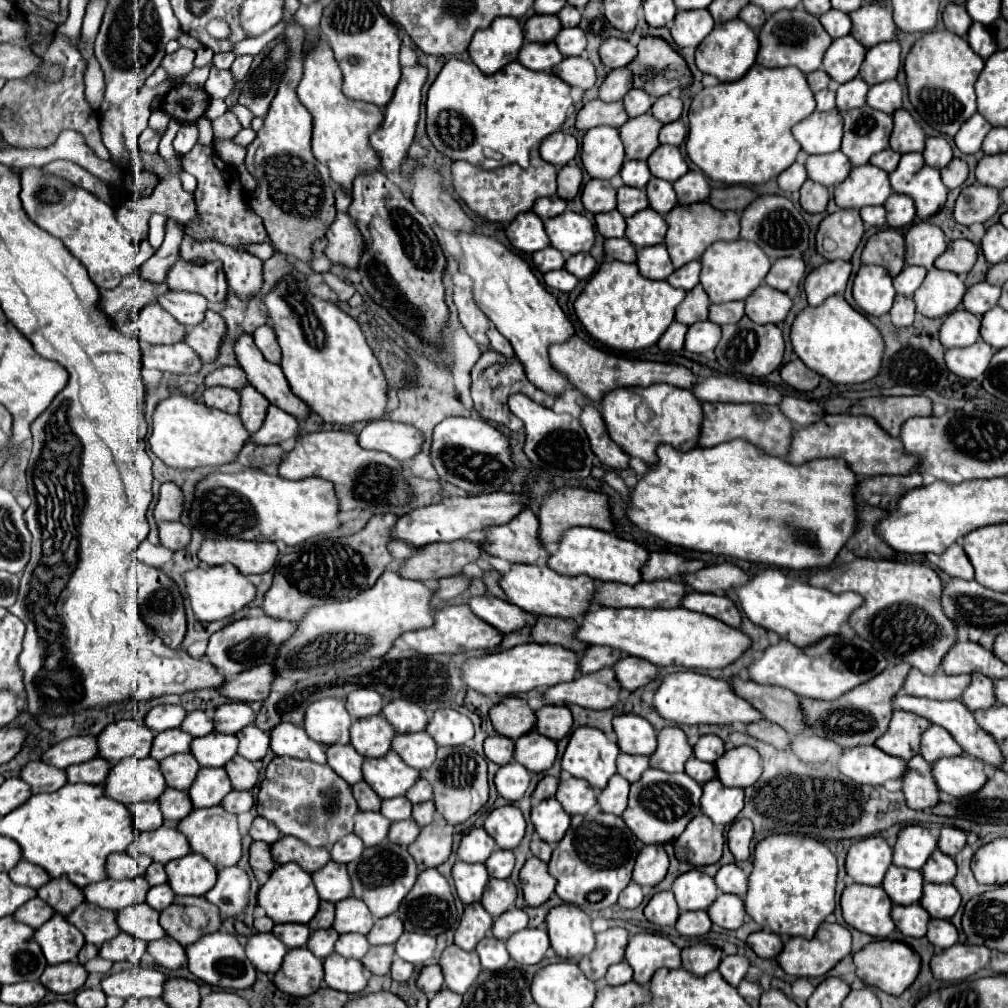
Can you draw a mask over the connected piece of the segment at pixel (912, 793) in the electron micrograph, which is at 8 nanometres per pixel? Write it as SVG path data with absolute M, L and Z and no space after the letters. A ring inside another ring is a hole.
M913 756L907 762L907 770L901 778L905 802L913 810L927 810L939 802L939 792L935 790L935 782L931 780L929 762L923 756Z

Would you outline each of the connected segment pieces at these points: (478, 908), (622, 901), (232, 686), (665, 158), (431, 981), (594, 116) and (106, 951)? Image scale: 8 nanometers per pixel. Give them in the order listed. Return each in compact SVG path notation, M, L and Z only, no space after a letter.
M481 902L469 904L463 912L459 928L455 932L455 944L463 950L473 950L481 938L491 930L493 916L481 906Z
M631 882L631 884L621 892L617 904L619 904L621 908L637 908L641 902L643 902L643 890L641 890L639 884Z
M261 664L255 668L249 668L235 678L227 680L223 686L217 688L217 692L229 700L239 702L255 702L265 700L271 690L271 666Z
M659 146L647 160L649 170L655 178L663 178L667 182L675 182L679 180L683 174L687 174L687 162L681 156L677 146Z
M425 966L421 972L419 972L419 978L417 978L417 988L423 990L427 996L433 996L437 994L441 988L443 988L443 972L441 972L441 966Z
M591 100L587 102L579 114L577 114L577 128L587 132L589 128L607 124L607 126L615 126L621 128L627 122L627 112L623 102L603 102L603 100Z
M121 932L115 940L109 940L107 944L101 946L99 956L113 962L121 962L121 960L127 960L133 954L133 950L135 950L135 938L131 934Z

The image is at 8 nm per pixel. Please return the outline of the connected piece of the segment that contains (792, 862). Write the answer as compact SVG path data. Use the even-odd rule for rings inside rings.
M773 834L763 838L755 846L755 860L753 860L753 872L749 876L745 910L759 926L775 934L811 938L819 928L819 924L835 910L835 882L837 882L837 858L823 842L795 834Z

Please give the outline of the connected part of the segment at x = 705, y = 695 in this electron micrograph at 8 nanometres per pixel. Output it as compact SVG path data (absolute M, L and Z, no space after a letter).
M685 670L685 672L673 672L667 674L653 698L653 708L655 712L665 718L671 720L675 724L731 724L731 722L755 722L761 720L761 714L743 698L739 698L727 680L719 680L719 678L711 678L707 674L699 674L693 670Z

